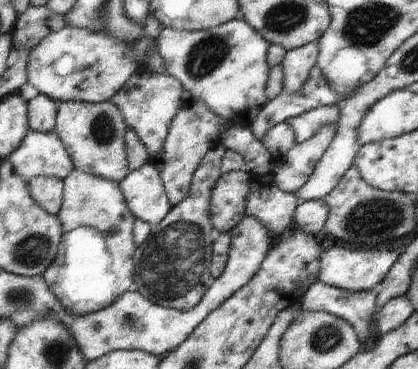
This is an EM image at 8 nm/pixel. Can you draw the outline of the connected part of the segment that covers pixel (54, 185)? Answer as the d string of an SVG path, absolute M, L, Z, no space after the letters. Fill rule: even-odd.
M38 176L28 182L29 194L47 213L58 215L64 193L63 180Z

